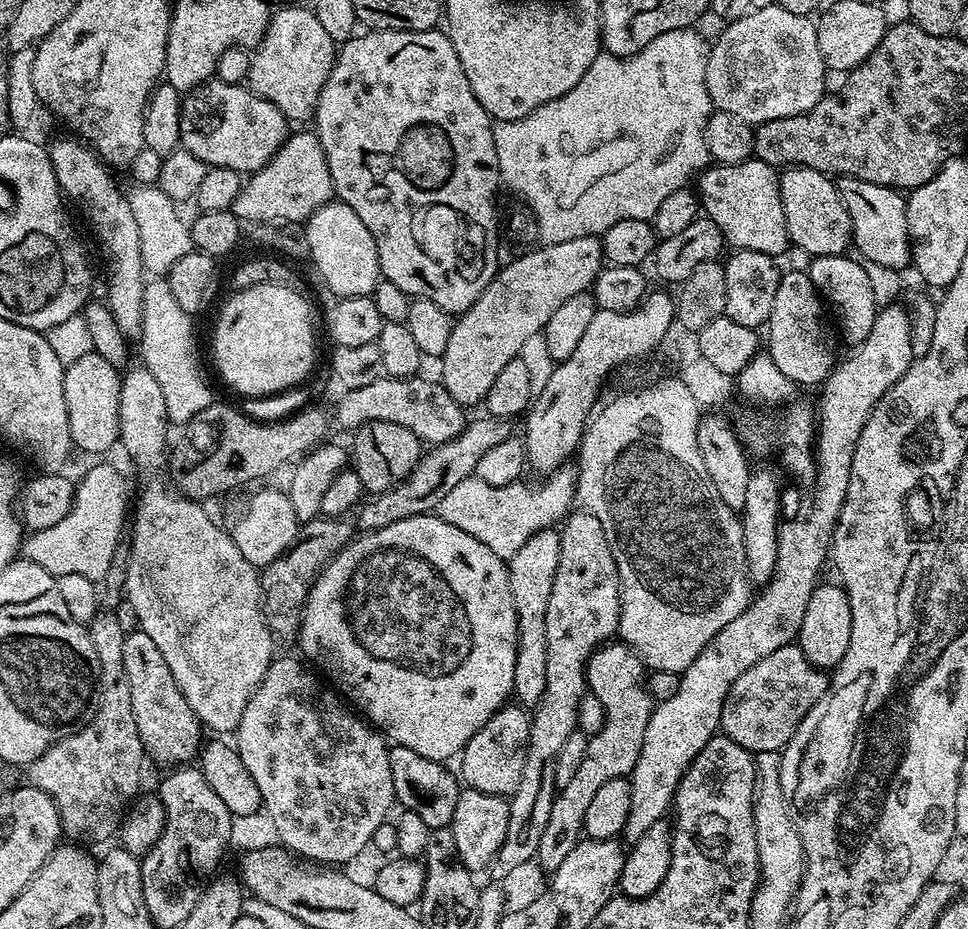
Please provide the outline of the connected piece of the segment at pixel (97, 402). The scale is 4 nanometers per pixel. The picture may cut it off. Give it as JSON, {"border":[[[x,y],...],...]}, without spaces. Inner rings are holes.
{"border":[[[90,351],[64,370],[66,414],[70,418],[70,438],[84,452],[108,452],[120,439],[121,373],[102,354]]]}

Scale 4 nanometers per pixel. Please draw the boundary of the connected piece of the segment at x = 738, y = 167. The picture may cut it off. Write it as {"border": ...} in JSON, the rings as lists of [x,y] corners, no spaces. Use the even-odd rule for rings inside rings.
{"border":[[[755,158],[737,164],[713,163],[700,173],[698,183],[698,195],[707,219],[716,223],[733,249],[758,250],[780,258],[790,248],[786,210],[782,210],[780,177],[773,165]]]}

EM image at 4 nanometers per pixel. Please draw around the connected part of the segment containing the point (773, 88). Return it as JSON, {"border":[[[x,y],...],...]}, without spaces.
{"border":[[[772,3],[754,14],[723,25],[724,33],[708,49],[706,62],[706,90],[712,99],[713,109],[726,114],[738,114],[747,124],[765,124],[778,118],[800,116],[808,112],[826,94],[826,69],[822,50],[818,50],[818,34],[812,16],[790,14]]]}

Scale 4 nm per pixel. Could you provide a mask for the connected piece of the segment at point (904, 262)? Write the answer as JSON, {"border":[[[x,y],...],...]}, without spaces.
{"border":[[[842,176],[836,180],[836,188],[840,192],[842,202],[852,219],[852,239],[855,251],[860,251],[859,255],[864,260],[878,262],[881,266],[892,267],[899,270],[909,267],[912,258],[912,237],[908,235],[908,219],[906,210],[908,205],[905,197],[897,189],[887,188],[874,182],[859,180],[853,176]]]}

